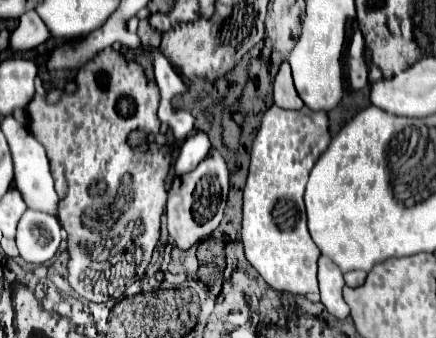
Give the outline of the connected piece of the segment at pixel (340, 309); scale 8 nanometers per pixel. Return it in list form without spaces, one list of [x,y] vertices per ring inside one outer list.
[[[322,255],[318,259],[318,283],[320,283],[320,295],[322,303],[328,309],[330,315],[336,319],[346,319],[350,315],[350,309],[346,301],[342,299],[342,289],[344,289],[344,277],[342,271],[330,257]]]

